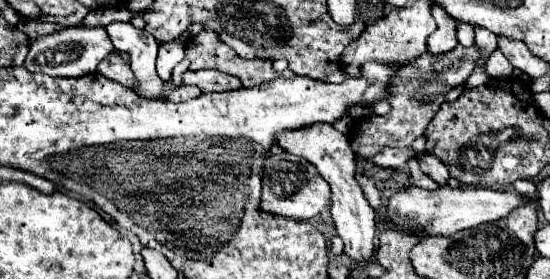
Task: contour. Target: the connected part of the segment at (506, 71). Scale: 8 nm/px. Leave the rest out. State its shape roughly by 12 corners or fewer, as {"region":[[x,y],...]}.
{"region":[[498,49],[488,57],[484,71],[490,77],[510,77],[512,65]]}

